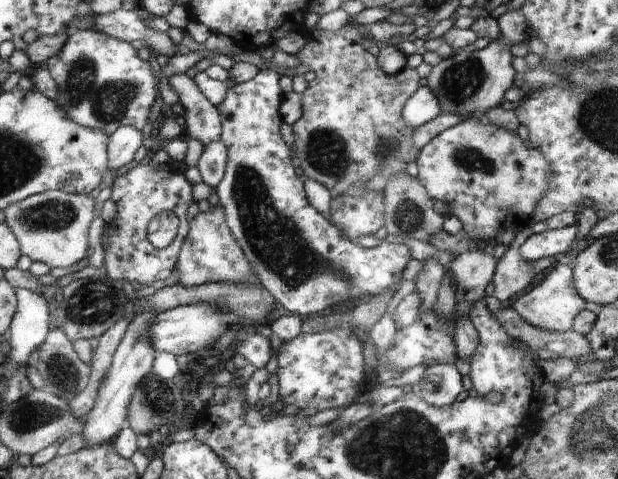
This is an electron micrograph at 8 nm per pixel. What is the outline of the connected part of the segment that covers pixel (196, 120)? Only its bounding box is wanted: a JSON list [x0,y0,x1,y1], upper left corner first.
[168,73,222,146]

